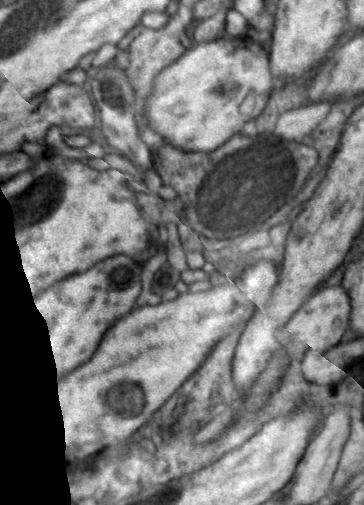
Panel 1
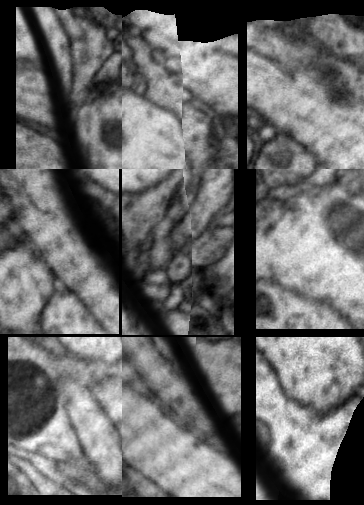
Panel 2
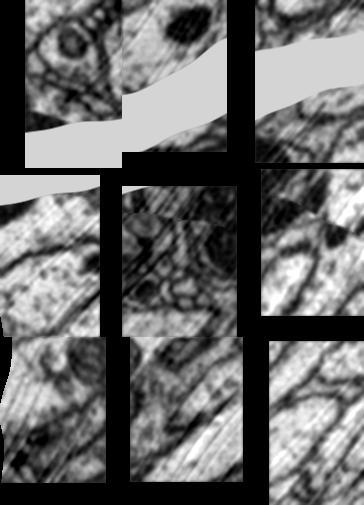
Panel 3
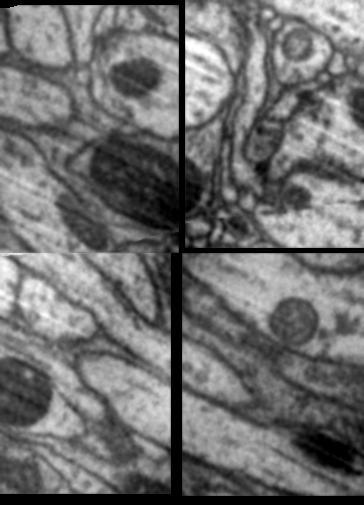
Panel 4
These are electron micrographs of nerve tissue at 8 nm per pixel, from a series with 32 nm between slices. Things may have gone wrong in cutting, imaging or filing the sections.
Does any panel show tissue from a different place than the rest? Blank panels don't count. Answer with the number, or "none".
none

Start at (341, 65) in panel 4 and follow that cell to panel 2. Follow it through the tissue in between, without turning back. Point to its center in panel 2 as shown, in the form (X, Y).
(325, 175)

